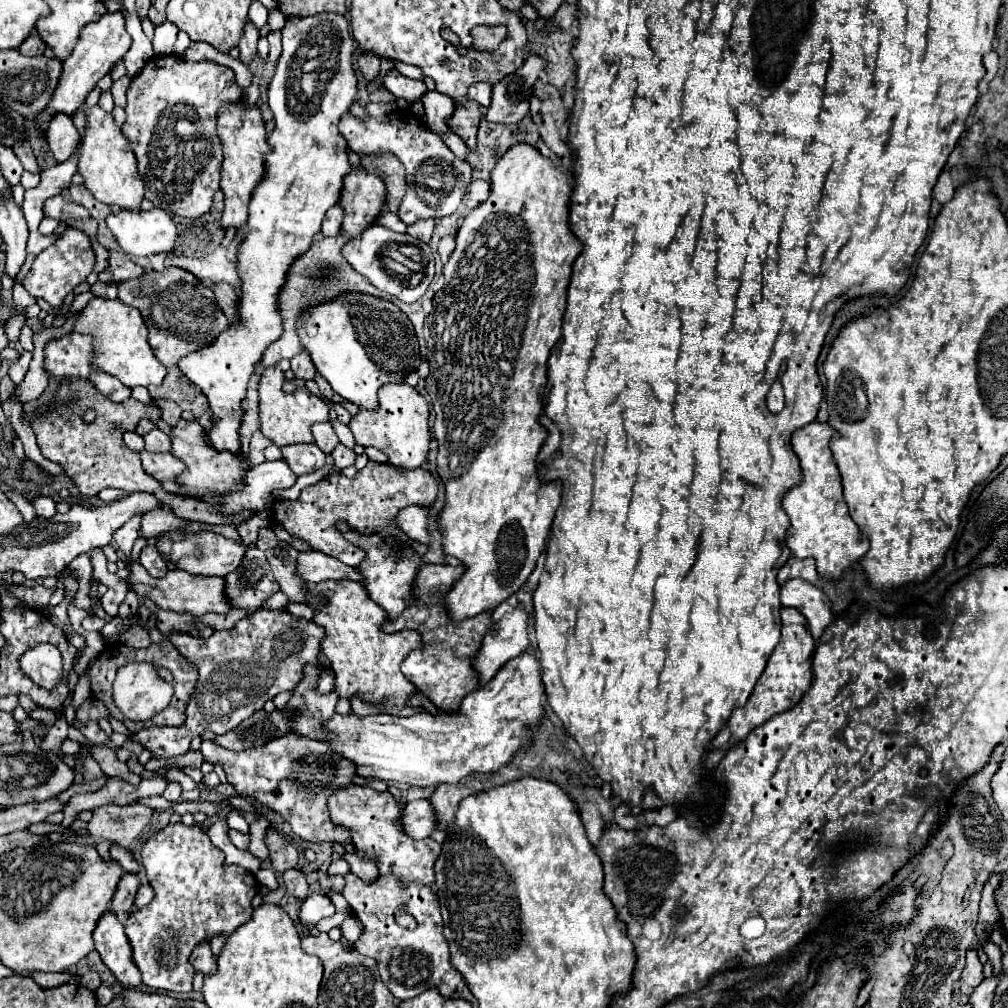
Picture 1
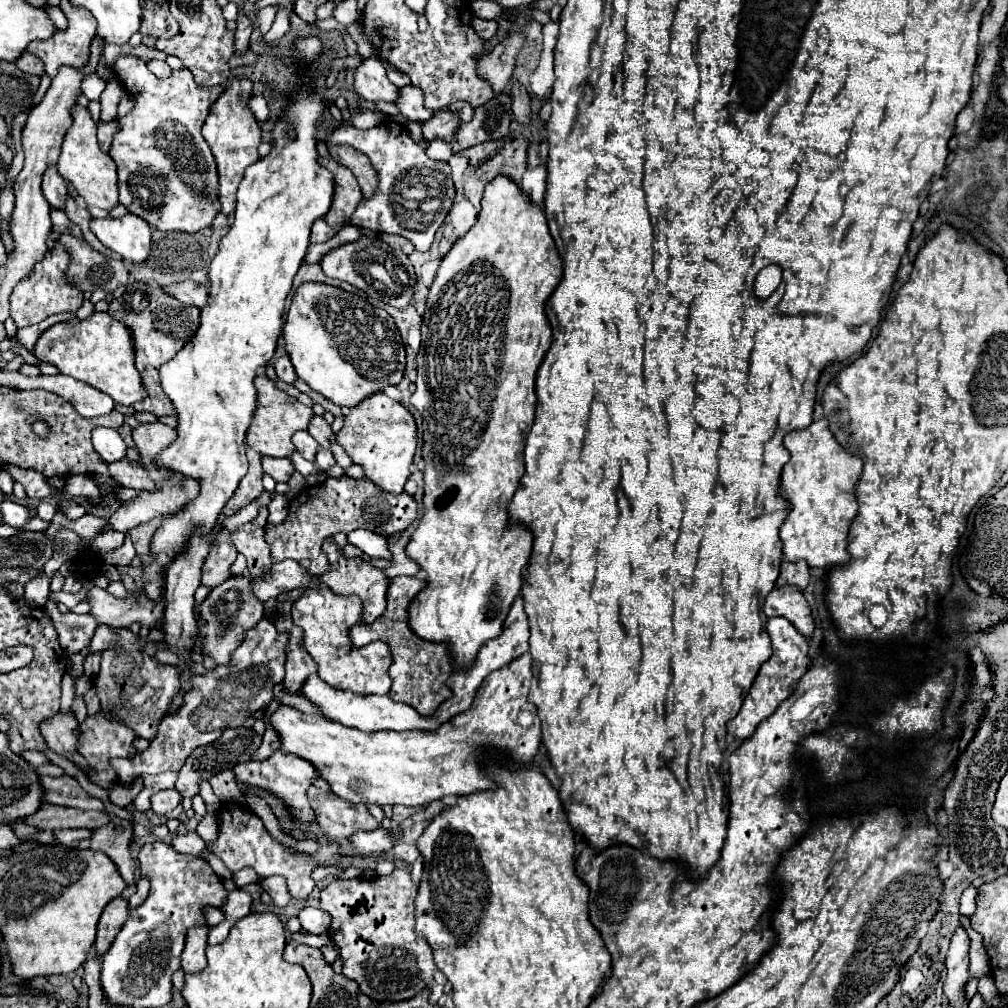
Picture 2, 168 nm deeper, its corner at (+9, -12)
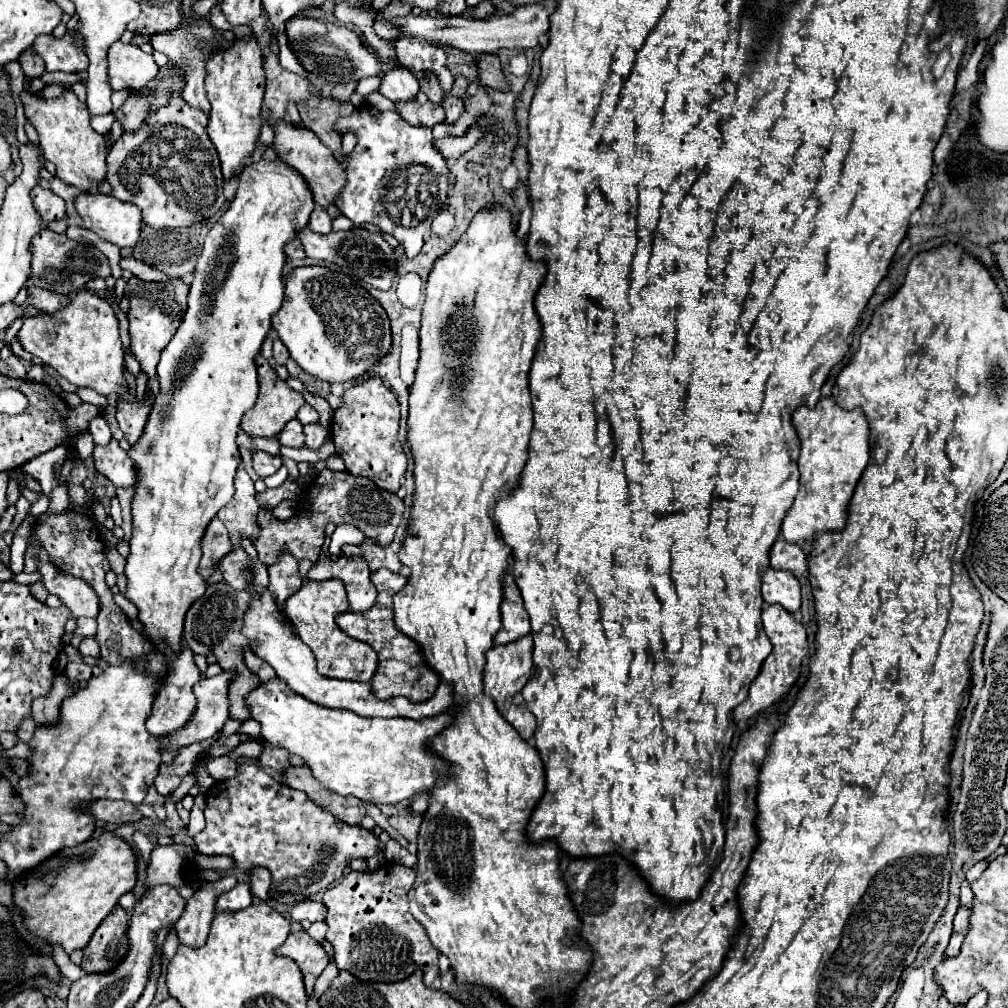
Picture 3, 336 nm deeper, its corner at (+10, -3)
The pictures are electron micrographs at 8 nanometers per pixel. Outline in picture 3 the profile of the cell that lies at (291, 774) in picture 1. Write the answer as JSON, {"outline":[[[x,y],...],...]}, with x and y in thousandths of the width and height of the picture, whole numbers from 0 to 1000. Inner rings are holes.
{"outline":[[[268,738],[262,740],[256,754],[258,754],[260,760],[266,760],[274,766],[284,766],[284,762],[288,760],[288,748],[282,742],[274,742],[274,740],[268,740]]]}

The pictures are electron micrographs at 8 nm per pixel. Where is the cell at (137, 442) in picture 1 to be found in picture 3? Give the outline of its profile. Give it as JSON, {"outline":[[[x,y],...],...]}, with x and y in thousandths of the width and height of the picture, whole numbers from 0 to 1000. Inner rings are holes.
{"outline":[[[101,413],[93,415],[87,427],[89,427],[89,431],[91,431],[91,435],[93,435],[93,438],[95,438],[97,442],[109,440],[109,437],[111,437],[111,431],[109,431],[109,423],[107,423],[107,419],[105,419]]]}

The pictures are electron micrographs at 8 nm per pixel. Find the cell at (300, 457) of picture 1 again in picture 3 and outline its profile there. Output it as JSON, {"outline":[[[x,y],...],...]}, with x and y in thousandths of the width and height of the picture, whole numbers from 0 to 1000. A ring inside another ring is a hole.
{"outline":[[[260,446],[252,448],[250,458],[252,458],[252,466],[256,468],[258,474],[264,474],[264,472],[276,468],[276,464],[280,462],[280,454],[278,452],[270,452],[270,450],[260,448]]]}

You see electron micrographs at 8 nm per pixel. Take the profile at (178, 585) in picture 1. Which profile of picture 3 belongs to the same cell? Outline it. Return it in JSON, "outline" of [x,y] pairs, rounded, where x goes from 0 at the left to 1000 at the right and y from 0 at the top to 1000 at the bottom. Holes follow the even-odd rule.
{"outline":[[[38,558],[38,567],[44,571],[44,581],[50,589],[60,591],[60,595],[69,603],[69,607],[77,611],[95,613],[99,607],[99,595],[89,579],[83,579],[83,575],[75,571],[67,571],[60,567],[52,560]]]}

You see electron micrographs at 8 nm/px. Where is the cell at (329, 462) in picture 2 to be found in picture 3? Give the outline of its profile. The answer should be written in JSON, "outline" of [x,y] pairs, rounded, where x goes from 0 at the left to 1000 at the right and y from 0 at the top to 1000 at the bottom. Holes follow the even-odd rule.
{"outline":[[[306,421],[306,423],[302,423],[302,431],[304,431],[304,442],[310,446],[315,446],[325,433],[325,425],[321,425],[317,421]]]}

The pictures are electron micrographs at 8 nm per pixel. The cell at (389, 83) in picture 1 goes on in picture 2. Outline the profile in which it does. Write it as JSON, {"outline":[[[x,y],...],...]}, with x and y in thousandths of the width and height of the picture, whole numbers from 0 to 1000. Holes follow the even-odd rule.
{"outline":[[[374,57],[360,59],[358,64],[350,70],[350,88],[362,100],[386,100],[394,98],[394,86],[384,78],[382,66]]]}

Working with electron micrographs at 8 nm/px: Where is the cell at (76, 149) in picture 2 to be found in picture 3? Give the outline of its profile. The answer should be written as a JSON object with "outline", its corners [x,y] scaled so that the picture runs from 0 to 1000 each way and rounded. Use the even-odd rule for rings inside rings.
{"outline":[[[65,89],[62,95],[52,99],[38,99],[34,93],[22,91],[22,101],[26,117],[38,129],[44,157],[56,163],[56,175],[62,181],[75,185],[79,190],[93,190],[93,187],[105,179],[105,143],[89,125],[87,105],[79,101],[71,89]]]}

